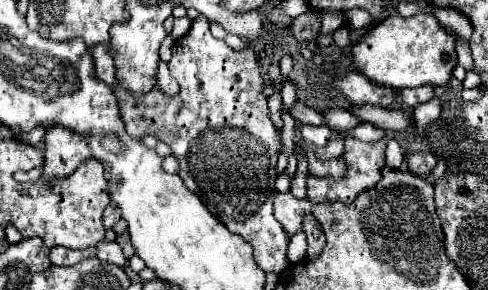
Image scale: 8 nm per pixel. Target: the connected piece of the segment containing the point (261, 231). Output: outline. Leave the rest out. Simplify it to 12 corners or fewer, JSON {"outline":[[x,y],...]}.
{"outline":[[198,16],[168,62],[180,96],[140,96],[96,44],[132,138],[178,174],[266,274],[290,264],[274,218],[280,134],[252,44]]}

